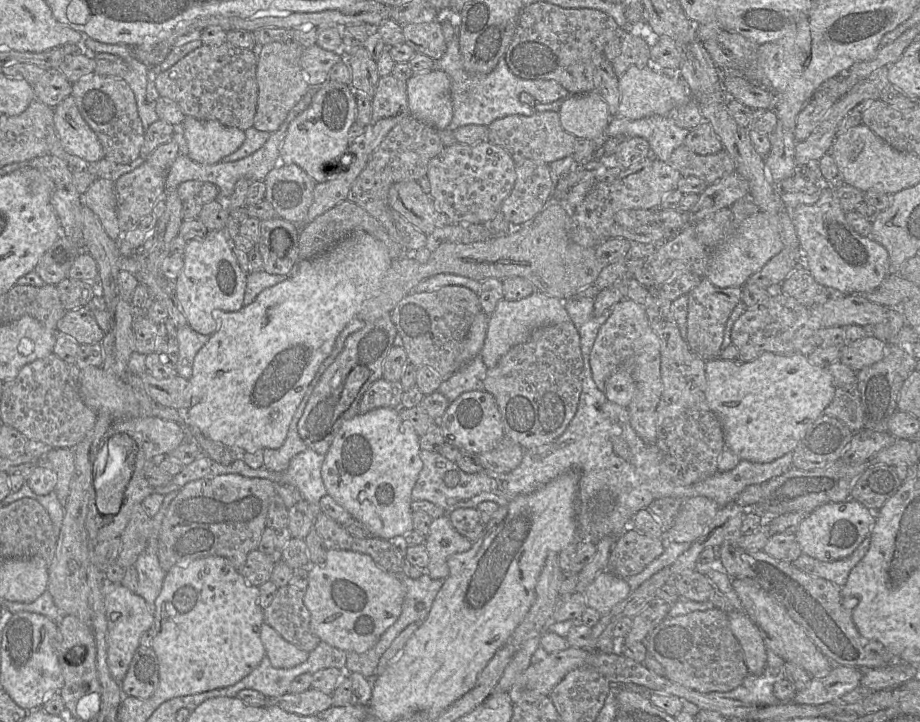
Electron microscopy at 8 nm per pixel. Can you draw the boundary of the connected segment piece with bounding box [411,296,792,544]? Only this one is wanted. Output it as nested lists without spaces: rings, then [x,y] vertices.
[[[576,296],[568,299],[561,299],[568,312],[570,321],[575,325],[580,336],[581,353],[584,360],[582,372],[582,390],[579,398],[577,411],[565,429],[565,431],[552,442],[524,449],[521,463],[517,468],[508,473],[494,473],[482,470],[479,473],[468,474],[462,471],[457,463],[452,462],[438,452],[427,450],[420,451],[420,458],[423,462],[422,470],[418,476],[415,486],[412,489],[412,499],[417,501],[428,501],[441,508],[449,515],[459,508],[476,508],[484,501],[492,501],[499,506],[505,506],[519,495],[532,493],[559,475],[574,471],[579,474],[579,488],[576,498],[576,525],[577,541],[592,542],[597,544],[606,536],[619,536],[628,526],[635,514],[647,508],[654,500],[662,497],[675,497],[685,500],[687,498],[704,496],[718,504],[720,508],[735,500],[737,495],[747,486],[759,484],[782,475],[792,468],[792,452],[768,463],[756,463],[748,460],[740,460],[732,470],[726,472],[717,471],[712,476],[690,484],[681,483],[675,472],[670,468],[669,460],[658,444],[646,444],[636,433],[630,422],[628,408],[609,401],[604,392],[598,389],[595,384],[589,363],[589,356],[600,327],[607,321],[611,310],[605,310],[601,315],[593,313],[593,298],[578,298]]]

